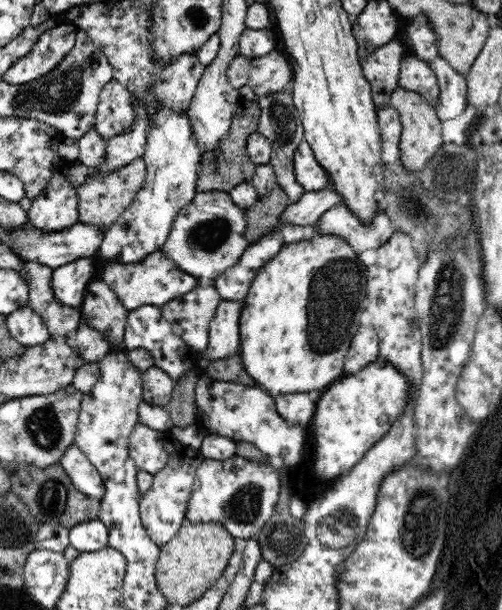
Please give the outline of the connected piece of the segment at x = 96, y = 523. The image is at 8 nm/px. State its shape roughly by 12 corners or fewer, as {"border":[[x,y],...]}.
{"border":[[100,519],[70,527],[70,545],[80,552],[109,546]]}

